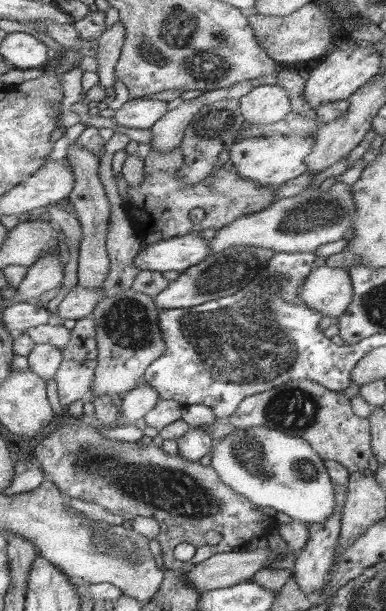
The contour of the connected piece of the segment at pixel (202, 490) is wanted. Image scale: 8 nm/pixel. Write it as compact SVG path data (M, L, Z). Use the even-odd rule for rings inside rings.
M81 419L59 424L34 448L34 455L33 461L40 462L47 479L71 498L99 503L116 515L128 512L156 519L161 529L157 540L162 547L163 563L172 571L200 563L218 552L254 544L256 533L263 537L274 523L270 515L256 509L245 495L226 484L212 466L184 459L179 453L168 455L152 442L141 445L108 440ZM171 525L179 525L184 530L181 540L197 548L191 560L181 562L174 558L178 541L167 534ZM208 531L222 535L217 548L207 548L204 537Z

